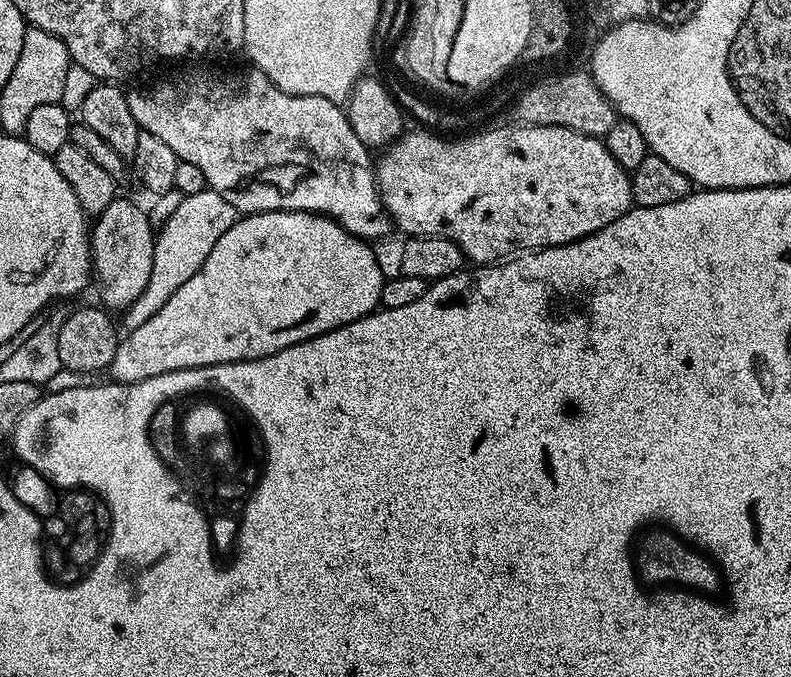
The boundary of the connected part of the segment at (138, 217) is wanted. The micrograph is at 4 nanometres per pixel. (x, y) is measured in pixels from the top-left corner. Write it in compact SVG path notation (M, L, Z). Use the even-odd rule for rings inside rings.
M112 200L110 206L106 206L106 210L95 217L90 228L90 239L94 280L100 283L100 292L105 300L103 303L109 309L129 308L134 298L146 290L146 282L150 282L150 270L154 266L156 237L149 213L144 208L140 209L132 200Z

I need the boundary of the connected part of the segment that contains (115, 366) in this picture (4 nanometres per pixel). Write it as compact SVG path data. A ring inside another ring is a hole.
M253 212L241 215L236 224L230 226L230 230L226 230L226 234L218 238L218 242L214 242L214 250L210 250L206 262L202 262L202 270L198 270L198 274L194 274L194 278L190 278L190 282L185 282L179 290L174 290L170 302L166 302L166 306L162 306L162 310L158 310L154 318L149 318L147 322L142 322L142 326L131 329L127 333L128 337L125 340L123 337L117 343L112 364L106 369L107 375L112 375L109 377L117 384L137 384L158 374L181 372L184 368L205 368L211 364L257 360L263 356L275 356L278 350L286 350L303 340L321 336L344 324L361 320L362 317L369 316L371 312L381 307L380 295L386 279L386 273L380 269L380 260L372 253L371 247L373 248L373 245L369 241L361 240L336 220L332 220L329 216L320 216L317 212Z

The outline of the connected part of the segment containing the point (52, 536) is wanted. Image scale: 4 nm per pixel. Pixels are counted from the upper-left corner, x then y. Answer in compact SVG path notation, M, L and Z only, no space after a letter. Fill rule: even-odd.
M43 474L33 475L33 480L25 488L15 489L18 502L26 506L28 516L36 520L38 527L47 533L46 538L36 543L36 556L40 560L40 576L53 582L75 582L92 577L92 572L100 568L100 560L104 560L104 552L108 552L108 544L112 544L112 532L116 532L116 511L112 508L112 500L108 500L108 492L90 486L87 482L76 480L76 484L64 485L64 480L56 480L56 476Z

